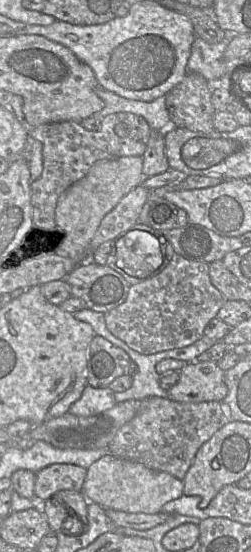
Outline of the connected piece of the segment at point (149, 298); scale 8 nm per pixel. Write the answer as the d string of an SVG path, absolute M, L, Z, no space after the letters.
M175 253L158 275L131 285L126 300L104 313L107 329L131 349L144 355L187 347L198 341L208 322L216 318L227 301L212 284L208 265Z

